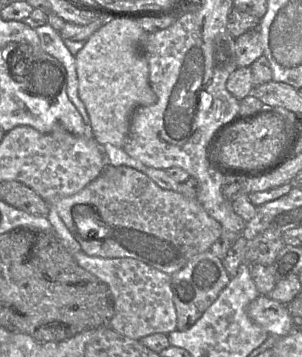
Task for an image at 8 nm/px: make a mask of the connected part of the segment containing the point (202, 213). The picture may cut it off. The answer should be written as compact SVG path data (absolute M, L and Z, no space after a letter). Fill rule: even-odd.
M106 165L101 174L81 191L47 201L88 256L102 258L130 257L138 259L166 274L184 267L197 254L210 250L221 237L219 222L210 217L197 199L159 187L146 174L127 166Z

